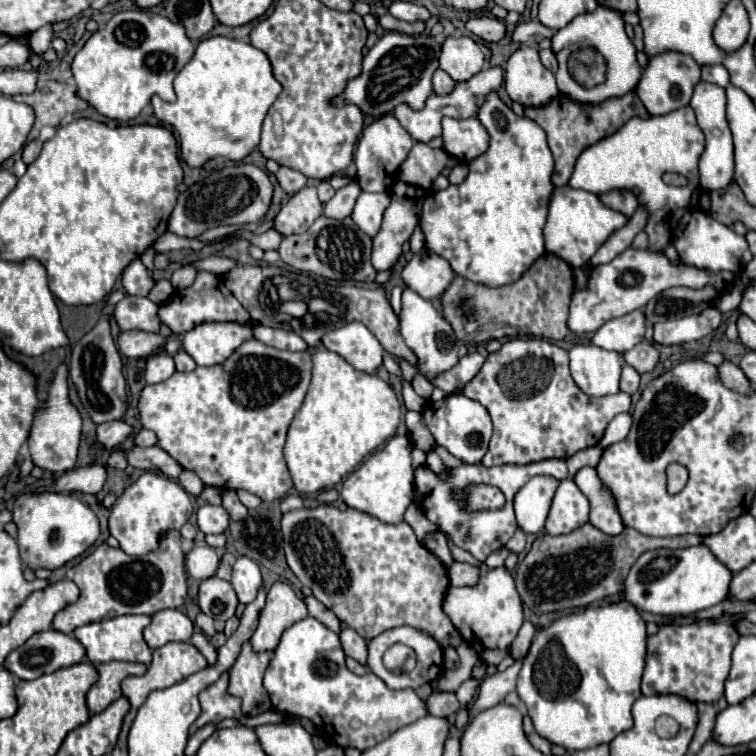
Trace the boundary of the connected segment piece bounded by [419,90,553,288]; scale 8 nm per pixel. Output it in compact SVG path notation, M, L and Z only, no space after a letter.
M495 90L489 92L477 118L491 136L491 148L477 160L469 162L469 176L463 184L451 184L447 190L431 192L425 198L419 224L425 232L425 246L443 256L451 264L455 274L497 288L517 280L517 276L521 276L521 272L525 272L525 268L529 268L533 260L545 254L543 226L547 218L549 196L553 192L553 156L547 146L543 128L533 120L515 116L515 112L499 98Z

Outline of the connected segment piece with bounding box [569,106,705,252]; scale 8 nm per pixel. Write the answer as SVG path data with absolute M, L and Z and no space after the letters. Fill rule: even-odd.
M689 106L673 110L665 116L635 116L625 122L615 134L585 148L569 178L571 188L581 188L593 194L609 190L631 190L641 204L651 212L645 232L649 234L651 250L663 252L671 242L673 232L681 216L689 210L691 192L699 186L697 160L705 148L705 136L695 122L695 114ZM675 172L687 178L687 186L669 186L663 182L663 174Z

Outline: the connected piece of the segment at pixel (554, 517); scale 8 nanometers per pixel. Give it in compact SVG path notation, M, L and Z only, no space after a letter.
M563 480L553 497L545 532L569 534L589 520L589 502L573 480Z

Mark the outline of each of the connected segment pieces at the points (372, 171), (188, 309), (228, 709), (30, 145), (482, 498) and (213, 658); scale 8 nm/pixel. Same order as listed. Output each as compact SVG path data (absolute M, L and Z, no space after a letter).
M385 114L371 122L357 144L355 152L355 166L357 166L357 184L367 192L385 192L393 186L397 174L397 168L401 160L409 154L409 148L415 144L415 140L409 136L409 132L399 124L399 120L393 114Z
M197 272L197 278L195 278L191 288L175 292L171 302L167 302L159 308L159 320L163 324L167 324L175 334L183 334L189 328L193 328L193 324L199 324L205 320L249 322L249 314L239 304L239 300L229 292L229 288L225 286L225 282L219 276L215 276L211 272Z
M223 672L215 684L211 684L199 694L201 714L193 722L191 734L209 722L221 722L225 718L241 718L241 700L237 700L235 696L229 696L227 680L229 680L229 674Z
M31 140L31 142L27 142L25 148L23 148L23 162L25 162L25 164L35 162L35 158L37 158L39 152L41 152L41 146L43 146L41 140Z
M473 486L469 490L469 508L483 510L483 508L499 508L503 506L505 498L499 488L493 486Z
M203 632L193 634L193 636L191 636L191 644L193 644L193 646L207 658L207 662L209 662L211 666L217 662L217 650L211 646L209 638L207 638Z

